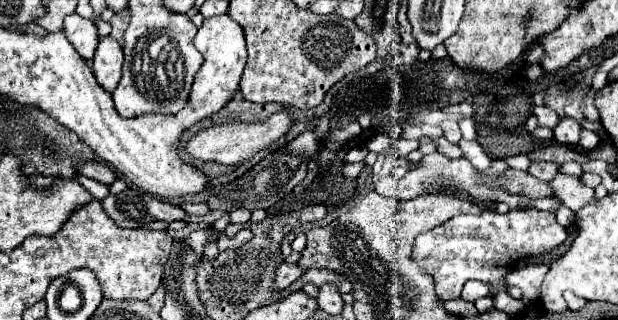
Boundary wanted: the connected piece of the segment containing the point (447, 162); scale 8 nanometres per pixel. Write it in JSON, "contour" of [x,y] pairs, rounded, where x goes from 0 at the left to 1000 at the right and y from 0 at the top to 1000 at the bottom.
{"contour":[[[702,472],[702,478],[696,478],[696,484],[686,484],[683,503],[676,509],[676,522],[673,522],[673,528],[663,528],[663,534],[654,547],[654,559],[647,559],[641,578],[628,584],[625,566],[615,566],[608,584],[612,584],[612,597],[615,597],[618,609],[638,616],[638,622],[644,622],[644,628],[663,628],[663,622],[673,622],[673,616],[680,616],[680,609],[693,609],[693,603],[702,603],[702,597],[722,584],[722,578],[709,572],[712,553],[715,553],[715,559],[725,559],[728,572],[735,572],[738,584],[744,584],[744,591],[748,591],[757,616],[764,616],[764,622],[777,622],[777,628],[812,628],[812,634],[822,634],[825,653],[838,653],[838,659],[858,653],[858,634],[861,634],[858,616],[851,616],[851,609],[845,609],[845,603],[835,603],[835,609],[832,609],[832,603],[822,603],[822,597],[812,597],[812,591],[803,584],[806,559],[809,559],[822,528],[825,528],[825,522],[819,516],[819,503],[796,503],[796,516],[793,516],[786,534],[773,534],[773,528],[767,528],[767,522],[761,516],[761,503],[751,497],[751,491],[744,491],[744,497],[728,497],[728,491],[722,491],[722,484],[709,478],[709,472]]]}

